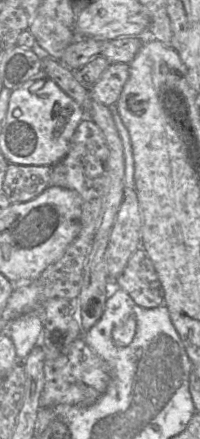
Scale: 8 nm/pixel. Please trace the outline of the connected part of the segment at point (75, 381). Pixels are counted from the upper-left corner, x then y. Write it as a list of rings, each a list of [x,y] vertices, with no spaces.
[[[81,336],[72,342],[67,354],[55,360],[45,359],[44,378],[39,407],[54,408],[59,404],[90,406],[105,393],[110,373],[105,361],[87,346]]]

